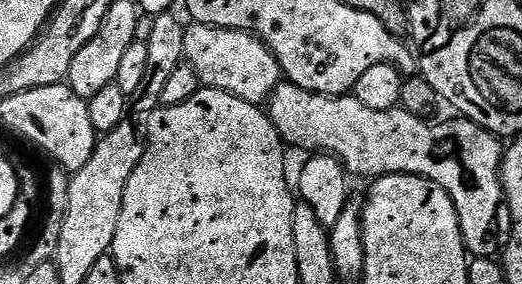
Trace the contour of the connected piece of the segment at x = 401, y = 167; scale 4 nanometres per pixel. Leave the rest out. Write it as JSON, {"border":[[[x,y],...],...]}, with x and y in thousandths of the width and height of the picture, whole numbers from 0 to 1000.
{"border":[[[556,289],[534,292],[515,342],[515,405],[544,511],[559,525],[582,521],[588,542],[642,549],[674,623],[812,620],[816,634],[845,655],[852,683],[860,683],[875,739],[887,863],[897,891],[912,905],[935,905],[948,873],[935,827],[956,761],[956,729],[962,736],[967,718],[960,616],[967,521],[958,482],[914,444],[904,423],[870,415],[872,423],[856,423],[851,437],[824,437],[822,426],[778,394],[776,380],[766,373],[745,387],[707,387],[707,373],[697,373],[676,331],[617,338],[605,324],[577,317]]]}

